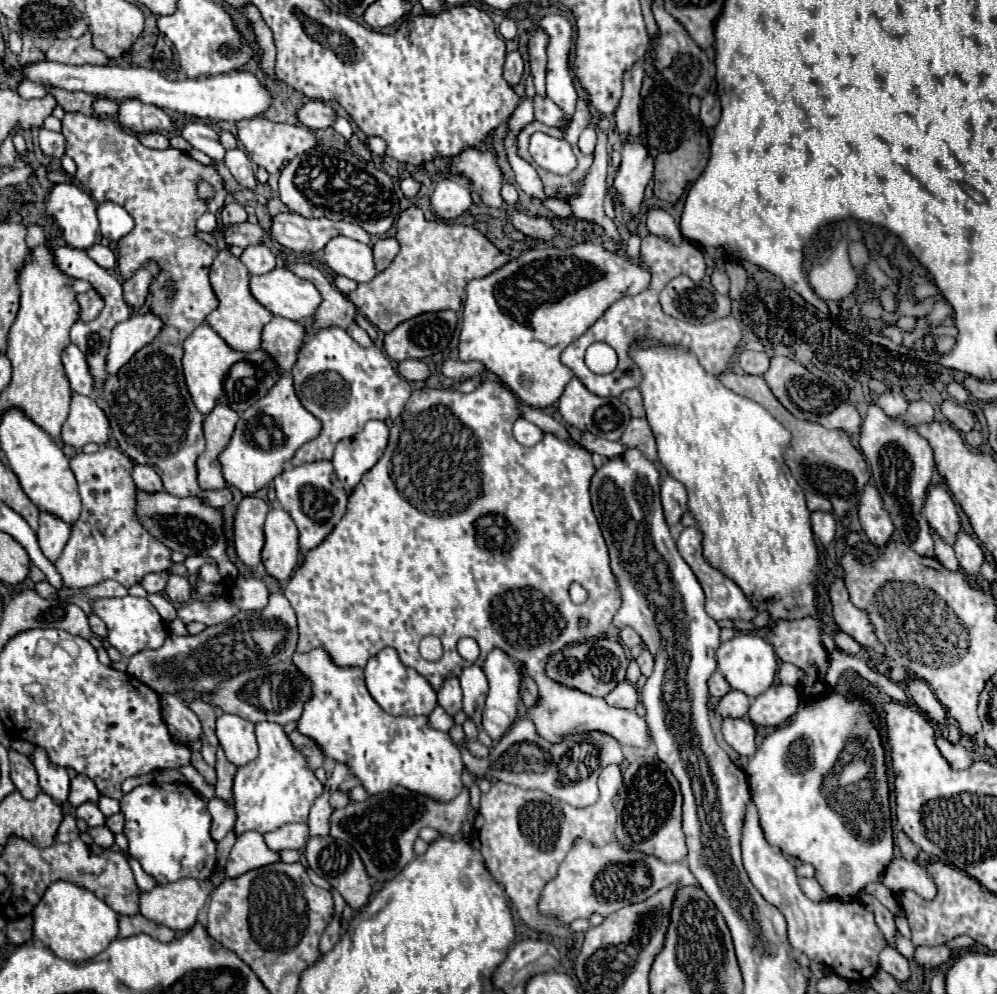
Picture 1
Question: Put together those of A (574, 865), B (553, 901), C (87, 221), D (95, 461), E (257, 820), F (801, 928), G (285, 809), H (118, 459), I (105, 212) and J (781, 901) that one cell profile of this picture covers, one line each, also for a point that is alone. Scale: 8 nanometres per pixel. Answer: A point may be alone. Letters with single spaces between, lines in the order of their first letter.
A B
C
D H
E G
F J
I

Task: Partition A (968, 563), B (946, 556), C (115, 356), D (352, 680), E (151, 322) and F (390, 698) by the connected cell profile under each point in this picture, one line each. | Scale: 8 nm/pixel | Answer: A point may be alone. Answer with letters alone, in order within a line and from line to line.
A
B
C E
D
F

